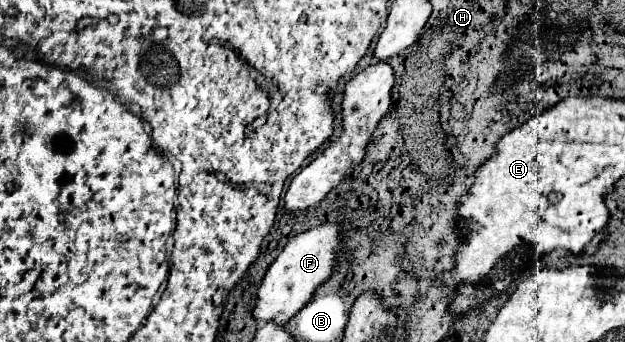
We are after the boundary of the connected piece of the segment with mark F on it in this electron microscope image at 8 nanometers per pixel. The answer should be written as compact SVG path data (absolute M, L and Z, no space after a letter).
M324 223L288 241L284 251L270 265L268 273L264 275L256 291L256 301L252 307L254 321L262 319L264 323L272 321L276 325L284 325L292 315L296 315L312 299L314 291L332 275L334 261L342 251L340 229L342 227L338 223Z

